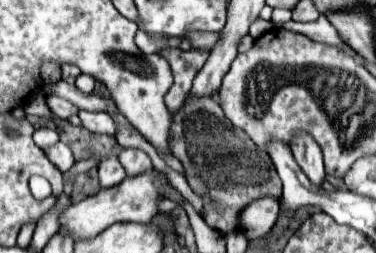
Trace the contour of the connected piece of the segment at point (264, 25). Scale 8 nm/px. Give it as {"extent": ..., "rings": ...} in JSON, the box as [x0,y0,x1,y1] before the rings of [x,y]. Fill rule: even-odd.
{"extent":[250,18,272,38],"rings":[[[256,18],[254,22],[252,22],[252,26],[250,26],[250,36],[252,38],[258,38],[258,36],[262,36],[264,32],[268,32],[272,28],[272,22],[266,22],[266,20],[262,20],[262,18]]]}

